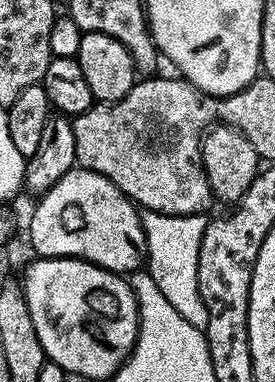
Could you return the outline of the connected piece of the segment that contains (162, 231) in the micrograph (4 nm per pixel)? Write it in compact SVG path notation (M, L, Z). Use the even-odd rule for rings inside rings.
M144 212L144 233L148 239L146 271L154 278L158 290L166 297L166 302L190 322L190 326L207 329L210 312L202 294L198 290L198 258L202 250L202 238L206 234L210 220L202 216L167 216L161 212Z

